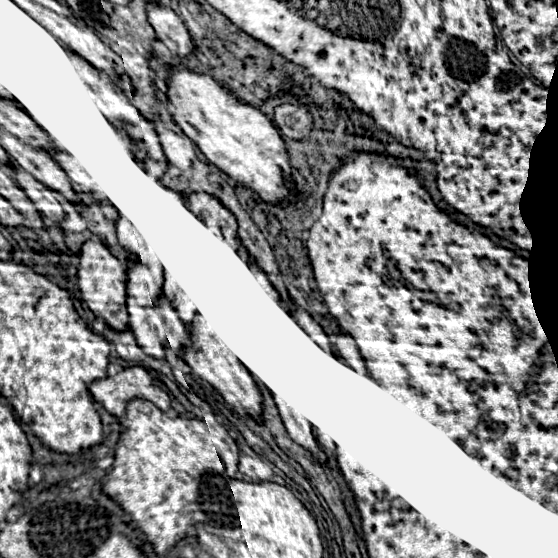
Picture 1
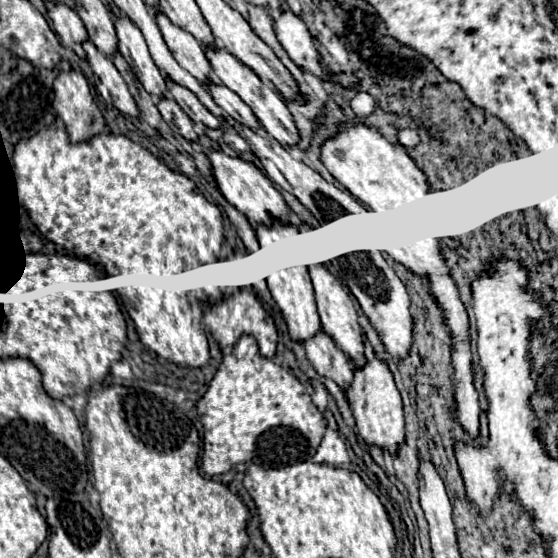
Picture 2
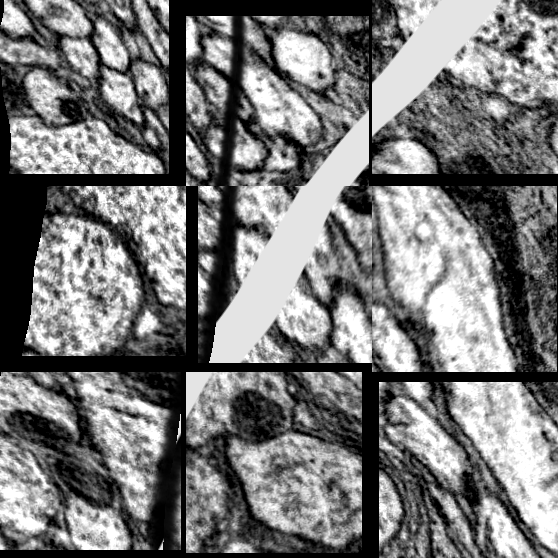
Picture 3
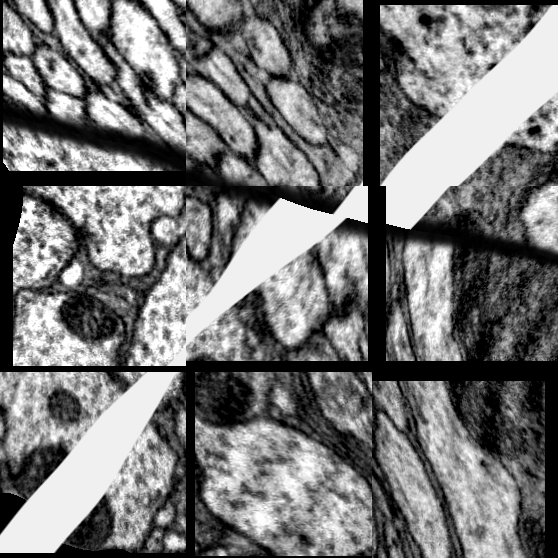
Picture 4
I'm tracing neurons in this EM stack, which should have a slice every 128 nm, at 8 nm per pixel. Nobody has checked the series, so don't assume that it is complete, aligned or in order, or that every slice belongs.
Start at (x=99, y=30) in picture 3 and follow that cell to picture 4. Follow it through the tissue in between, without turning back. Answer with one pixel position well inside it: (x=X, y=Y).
(x=59, y=75)

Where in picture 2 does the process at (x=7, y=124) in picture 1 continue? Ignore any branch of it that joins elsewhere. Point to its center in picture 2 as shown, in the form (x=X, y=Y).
(x=187, y=51)

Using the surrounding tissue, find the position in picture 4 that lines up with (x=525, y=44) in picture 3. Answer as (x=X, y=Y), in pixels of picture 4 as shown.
(x=551, y=130)

